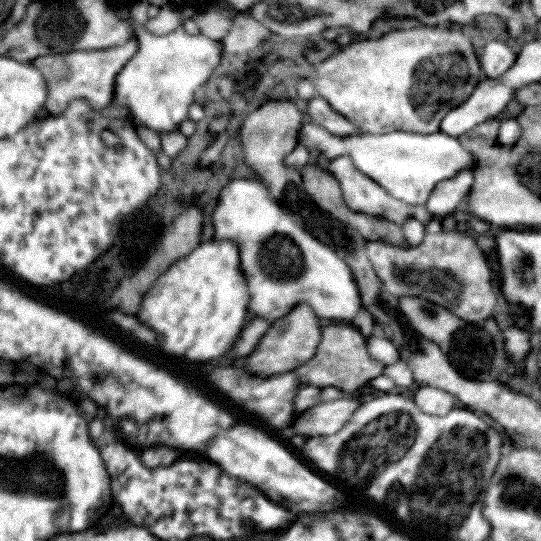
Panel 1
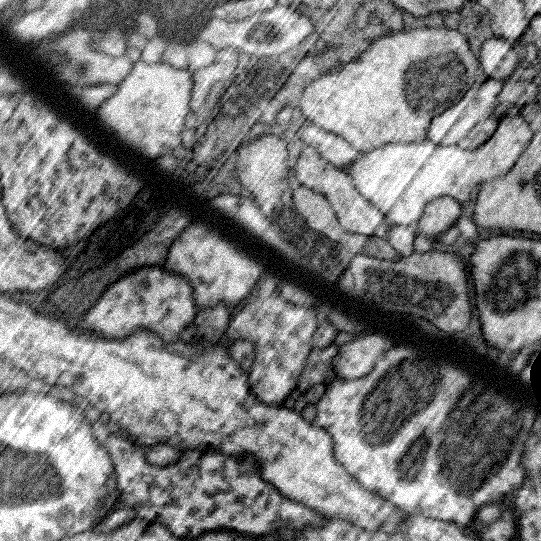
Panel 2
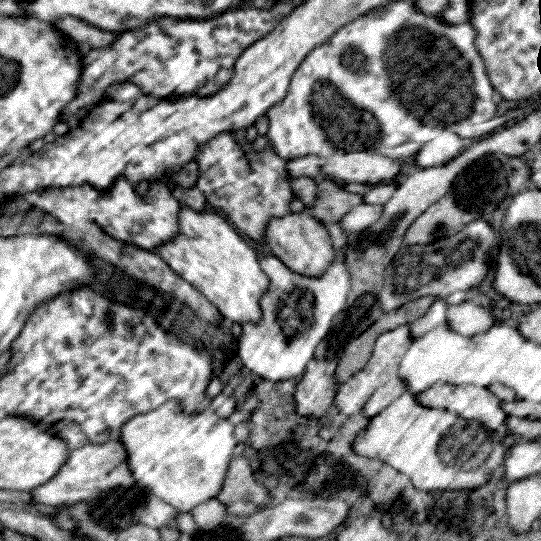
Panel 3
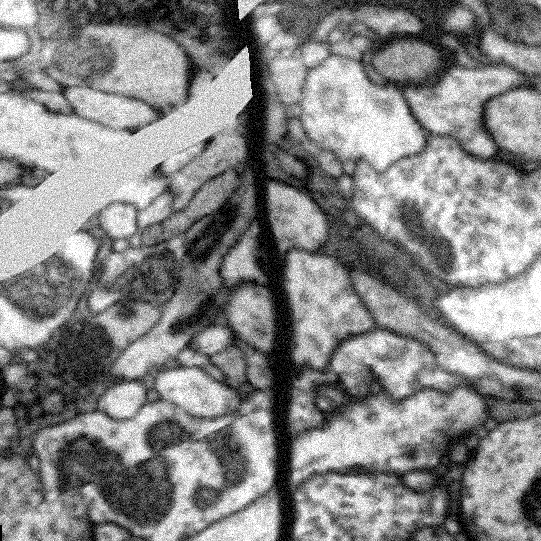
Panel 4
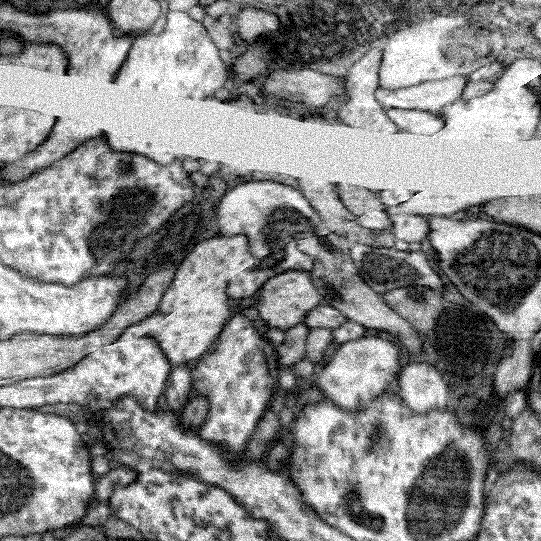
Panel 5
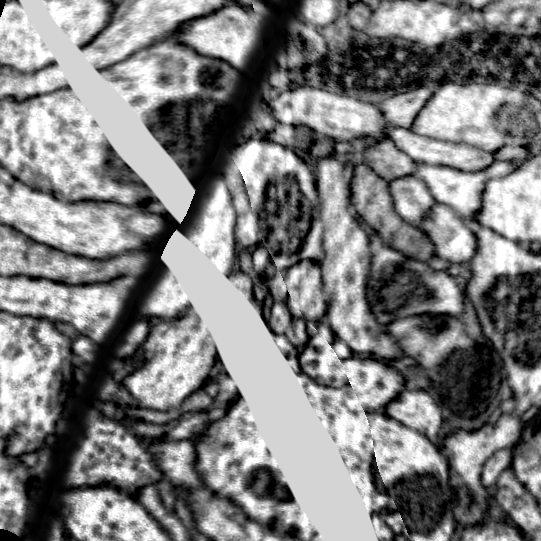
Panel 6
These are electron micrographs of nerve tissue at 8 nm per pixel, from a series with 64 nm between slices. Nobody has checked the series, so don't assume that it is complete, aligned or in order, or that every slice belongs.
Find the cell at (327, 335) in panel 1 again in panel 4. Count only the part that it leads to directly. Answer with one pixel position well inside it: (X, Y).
(230, 362)

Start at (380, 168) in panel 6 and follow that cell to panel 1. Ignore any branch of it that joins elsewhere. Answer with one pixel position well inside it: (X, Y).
(360, 194)

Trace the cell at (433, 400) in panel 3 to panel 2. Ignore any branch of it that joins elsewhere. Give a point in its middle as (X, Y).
(448, 128)

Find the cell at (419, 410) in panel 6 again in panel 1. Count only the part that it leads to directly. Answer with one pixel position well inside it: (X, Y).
(435, 402)

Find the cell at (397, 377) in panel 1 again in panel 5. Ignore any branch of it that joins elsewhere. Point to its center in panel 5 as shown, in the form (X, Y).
(348, 331)

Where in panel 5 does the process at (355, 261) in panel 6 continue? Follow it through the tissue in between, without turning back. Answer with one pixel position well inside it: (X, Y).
(339, 284)

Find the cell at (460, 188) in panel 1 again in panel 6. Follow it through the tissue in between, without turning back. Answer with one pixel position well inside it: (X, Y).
(454, 243)

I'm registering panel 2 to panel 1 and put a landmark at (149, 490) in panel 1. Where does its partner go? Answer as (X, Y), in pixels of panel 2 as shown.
(165, 490)

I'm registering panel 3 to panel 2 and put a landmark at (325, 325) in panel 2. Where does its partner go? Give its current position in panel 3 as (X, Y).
(303, 191)

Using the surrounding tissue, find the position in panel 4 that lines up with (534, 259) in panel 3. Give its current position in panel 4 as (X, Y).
(41, 277)

